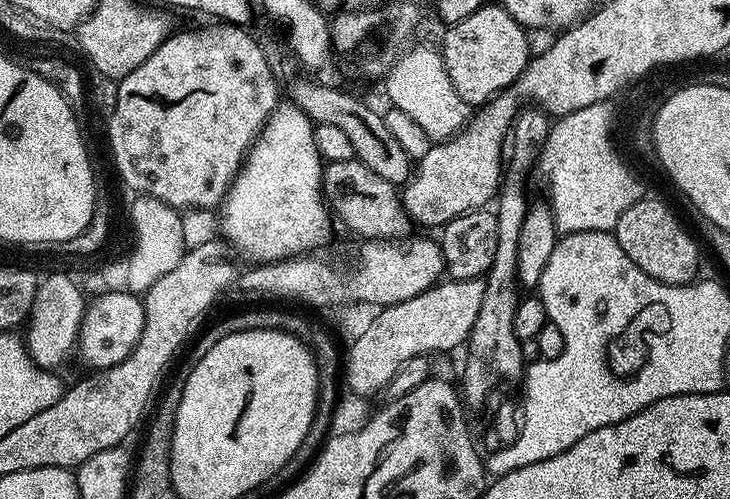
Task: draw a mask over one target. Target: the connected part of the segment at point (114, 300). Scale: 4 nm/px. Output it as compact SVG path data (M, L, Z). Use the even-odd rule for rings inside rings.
M127 290L108 291L101 291L87 301L84 317L80 322L78 356L81 356L92 370L109 368L126 359L139 342L144 325L144 301L137 293Z

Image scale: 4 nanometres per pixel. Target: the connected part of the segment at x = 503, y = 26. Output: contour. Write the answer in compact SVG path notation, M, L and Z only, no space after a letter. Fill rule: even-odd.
M485 3L483 8L474 10L470 18L462 18L462 22L451 25L447 31L442 47L444 69L458 98L470 106L483 106L493 96L511 89L529 62L529 33L514 18L510 18L499 3Z

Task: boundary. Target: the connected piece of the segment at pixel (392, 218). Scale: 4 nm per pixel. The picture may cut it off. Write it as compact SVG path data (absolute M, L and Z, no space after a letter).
M355 158L348 161L327 161L324 164L324 199L331 215L340 220L362 240L407 239L414 225L405 214L397 187L381 178L374 170Z

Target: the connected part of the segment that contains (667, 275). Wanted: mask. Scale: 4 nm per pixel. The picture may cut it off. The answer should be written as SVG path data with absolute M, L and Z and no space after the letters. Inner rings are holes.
M641 198L618 218L614 235L618 246L626 250L626 258L650 274L650 278L663 284L690 284L697 279L700 252L695 242L688 237L687 230L680 225L679 218L662 201Z

